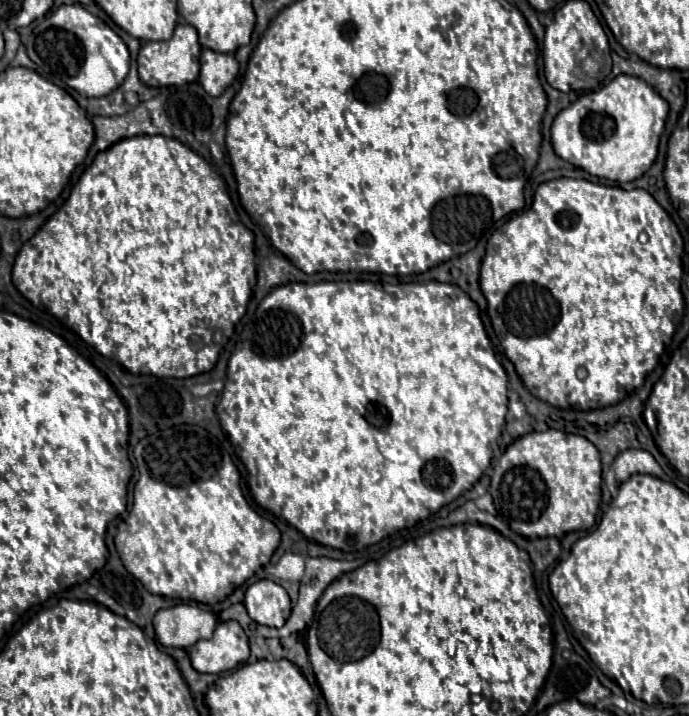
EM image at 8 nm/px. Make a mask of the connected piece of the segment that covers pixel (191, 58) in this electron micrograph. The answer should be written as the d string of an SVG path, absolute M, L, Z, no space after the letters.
M178 24L174 36L166 42L144 42L138 54L138 74L146 86L182 86L194 82L198 78L198 70L200 70L200 42L196 30L190 24Z

